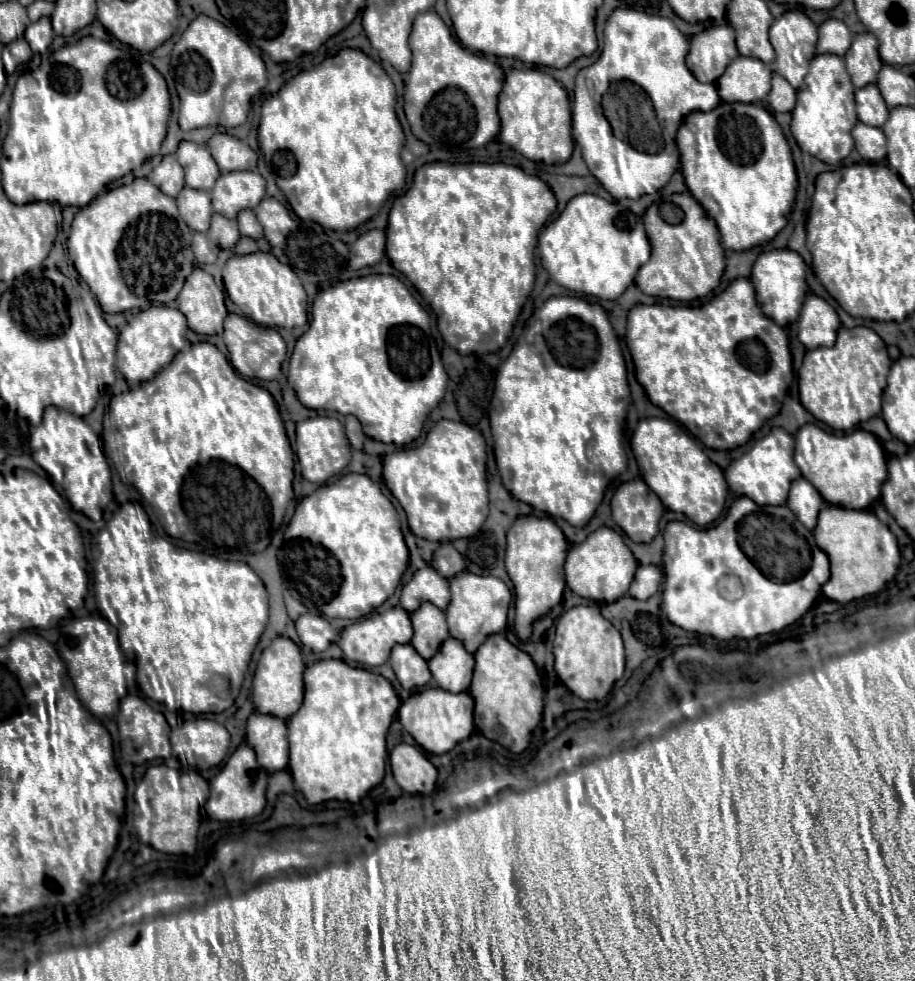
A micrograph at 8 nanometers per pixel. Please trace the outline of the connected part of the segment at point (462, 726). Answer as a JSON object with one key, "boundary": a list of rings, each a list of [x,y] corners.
{"boundary":[[[427,688],[411,694],[399,708],[399,720],[403,728],[415,738],[415,742],[433,754],[449,752],[457,742],[465,740],[473,732],[473,698],[467,692],[447,692],[443,688]]]}

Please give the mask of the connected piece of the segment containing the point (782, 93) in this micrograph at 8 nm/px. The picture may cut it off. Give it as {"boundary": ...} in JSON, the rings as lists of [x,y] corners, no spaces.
{"boundary":[[[775,72],[773,82],[771,82],[771,92],[767,96],[771,110],[773,112],[791,112],[795,108],[795,96],[797,96],[797,90],[781,74]]]}

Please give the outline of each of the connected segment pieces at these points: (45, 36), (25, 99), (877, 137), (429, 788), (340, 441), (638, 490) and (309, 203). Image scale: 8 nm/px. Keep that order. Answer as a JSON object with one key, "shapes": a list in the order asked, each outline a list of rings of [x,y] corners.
{"shapes":[[[[41,18],[39,22],[31,22],[25,30],[25,40],[29,42],[33,54],[41,56],[49,52],[49,44],[53,40],[53,30],[51,30],[51,20],[49,18]]],[[[85,36],[75,44],[67,44],[61,50],[53,52],[49,56],[49,60],[45,60],[35,72],[23,74],[13,90],[13,102],[11,102],[11,120],[9,120],[9,132],[7,138],[3,141],[3,158],[1,158],[1,182],[7,198],[11,198],[11,202],[15,204],[29,204],[29,202],[37,202],[37,200],[45,200],[45,202],[57,202],[61,206],[87,206],[87,202],[91,202],[91,198],[99,196],[99,192],[113,180],[125,176],[127,172],[135,170],[141,166],[141,162],[145,162],[147,158],[159,154],[159,148],[165,140],[167,134],[167,122],[171,116],[171,94],[167,88],[165,78],[161,76],[161,72],[143,60],[135,60],[127,50],[113,46],[111,42],[93,38],[93,36]]],[[[857,122],[853,128],[855,148],[857,152],[869,160],[869,162],[883,162],[885,160],[885,134],[881,128],[867,126],[863,122]]],[[[397,744],[391,754],[391,770],[397,784],[409,794],[431,794],[435,790],[437,768],[425,758],[423,750],[409,744]]],[[[317,416],[309,418],[297,424],[297,458],[301,464],[301,474],[309,482],[323,484],[331,476],[339,474],[349,462],[351,462],[351,444],[345,436],[345,428],[339,420],[329,416]]],[[[641,480],[623,482],[611,498],[611,516],[633,542],[651,542],[659,530],[663,504]]],[[[343,48],[339,54],[323,60],[323,64],[319,64],[313,70],[307,72],[299,72],[297,76],[293,76],[277,94],[273,94],[271,98],[267,98],[263,102],[261,108],[261,120],[259,120],[259,146],[261,152],[267,160],[269,170],[273,172],[273,178],[277,182],[277,186],[281,188],[281,192],[285,194],[290,208],[301,218],[301,220],[313,220],[317,224],[321,224],[323,228],[327,226],[335,226],[335,230],[353,230],[359,224],[367,222],[371,216],[375,216],[381,208],[381,204],[387,200],[387,196],[399,188],[405,186],[405,166],[401,162],[401,148],[403,148],[403,130],[397,122],[397,114],[395,114],[395,86],[391,82],[391,78],[385,74],[385,70],[371,60],[365,52],[355,50],[355,48]]]]}

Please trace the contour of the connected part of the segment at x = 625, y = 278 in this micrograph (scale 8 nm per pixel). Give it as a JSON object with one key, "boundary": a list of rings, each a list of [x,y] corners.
{"boundary":[[[579,194],[565,210],[539,232],[539,256],[549,276],[563,288],[587,298],[615,300],[633,284],[633,278],[649,260],[651,248],[639,216],[629,208],[607,202],[595,194]]]}

